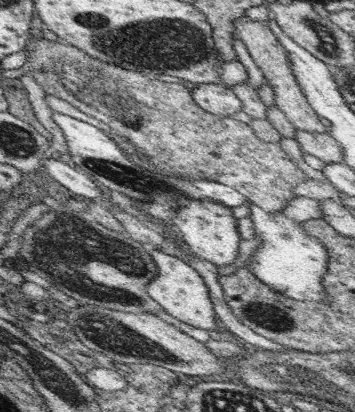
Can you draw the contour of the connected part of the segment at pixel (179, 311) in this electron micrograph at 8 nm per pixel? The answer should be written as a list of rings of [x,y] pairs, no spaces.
[[[153,249],[149,254],[157,264],[157,277],[147,284],[146,290],[162,307],[164,315],[168,318],[175,318],[181,323],[187,323],[191,327],[197,327],[197,329],[205,329],[205,331],[217,329],[213,302],[201,274],[187,265],[185,261],[173,256],[168,249]]]

